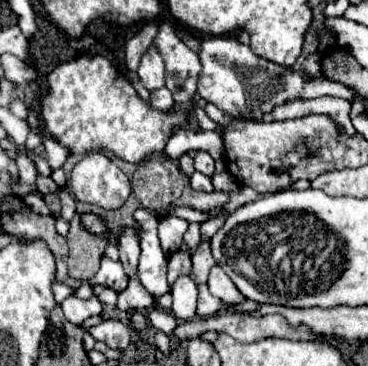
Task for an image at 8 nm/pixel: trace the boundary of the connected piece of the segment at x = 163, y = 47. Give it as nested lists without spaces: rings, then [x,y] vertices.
[[[160,21],[158,25],[160,29],[154,39],[154,47],[158,47],[166,63],[166,87],[174,93],[176,103],[188,105],[196,93],[196,81],[202,69],[200,59],[176,35],[170,21]]]

